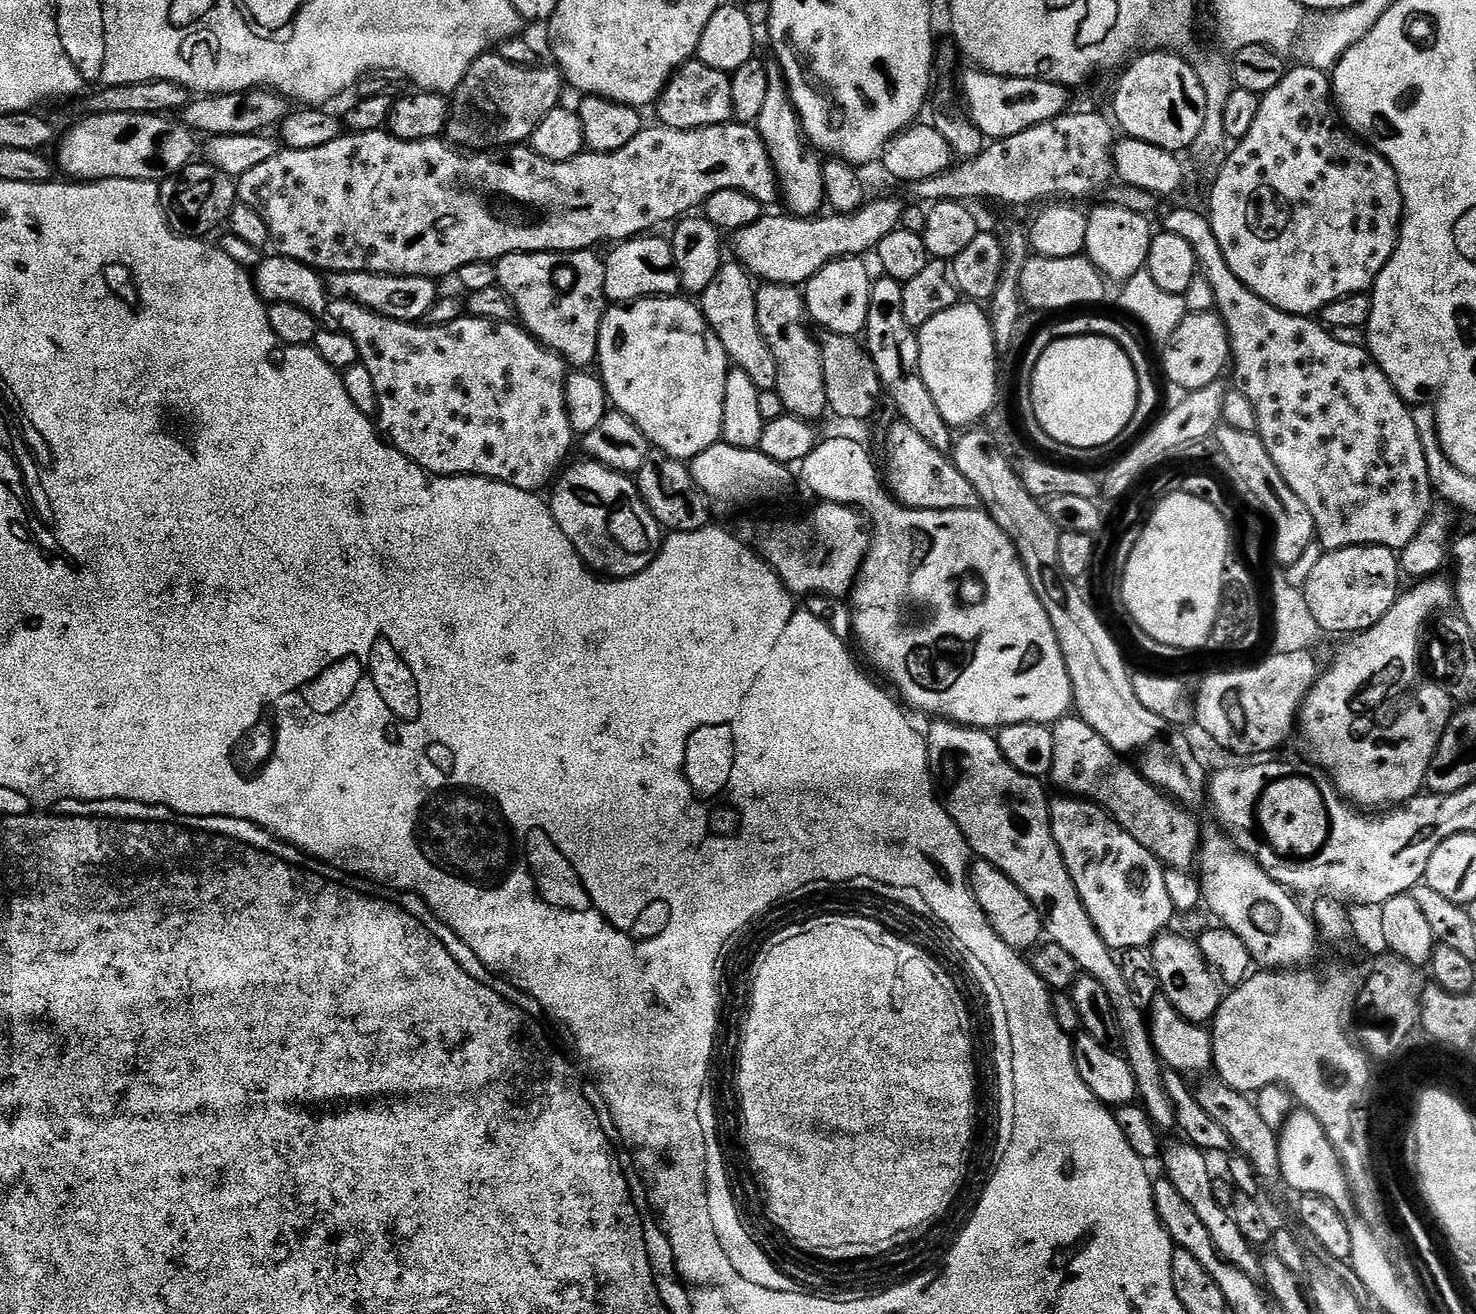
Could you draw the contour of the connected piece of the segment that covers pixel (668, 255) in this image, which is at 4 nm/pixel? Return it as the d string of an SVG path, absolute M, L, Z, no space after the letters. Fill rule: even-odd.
M645 234L617 243L612 250L604 260L604 294L609 301L624 306L645 298L674 296L681 291L680 275L676 272L672 246L667 239L659 240L656 234Z

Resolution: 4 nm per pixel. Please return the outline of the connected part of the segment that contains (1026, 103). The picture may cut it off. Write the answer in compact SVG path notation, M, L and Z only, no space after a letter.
M979 70L971 71L960 80L960 88L964 91L963 103L972 124L989 141L1022 134L1022 130L1030 130L1042 122L1050 122L1055 116L1063 116L1069 111L1069 89L1065 85L1030 78L996 76L992 72Z

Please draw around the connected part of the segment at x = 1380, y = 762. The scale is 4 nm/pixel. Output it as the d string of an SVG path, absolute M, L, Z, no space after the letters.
M1441 578L1421 579L1419 582L1413 583L1413 588L1401 591L1397 596L1394 606L1390 606L1390 610L1386 610L1386 614L1378 622L1374 622L1374 626L1370 626L1365 632L1355 633L1340 649L1336 652L1336 657L1332 660L1329 668L1325 667L1320 675L1316 678L1316 684L1308 692L1308 697L1304 700L1304 705L1300 707L1298 717L1298 740L1304 743L1304 752L1309 761L1331 780L1332 784L1341 796L1348 801L1349 804L1361 810L1391 810L1399 808L1401 804L1412 800L1415 796L1419 796L1425 787L1424 779L1430 770L1430 762L1434 758L1434 754L1438 750L1438 742L1442 742L1442 734L1446 730L1446 726L1450 722L1454 711L1454 701L1452 697L1446 694L1446 690L1440 687L1439 683L1420 684L1415 688L1416 684L1416 660L1418 664L1418 649L1420 647L1420 637L1424 631L1424 625L1432 619L1433 616L1443 613L1445 610L1451 609L1454 604L1454 588L1451 583L1448 584Z

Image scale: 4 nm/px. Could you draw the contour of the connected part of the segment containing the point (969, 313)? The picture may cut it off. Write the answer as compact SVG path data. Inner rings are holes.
M958 302L942 314L934 314L930 322L918 329L920 341L920 377L938 406L938 414L946 418L948 427L953 430L964 430L987 417L992 405L997 403L996 396L996 355L998 349L992 337L992 323L988 321L987 311L976 302Z

